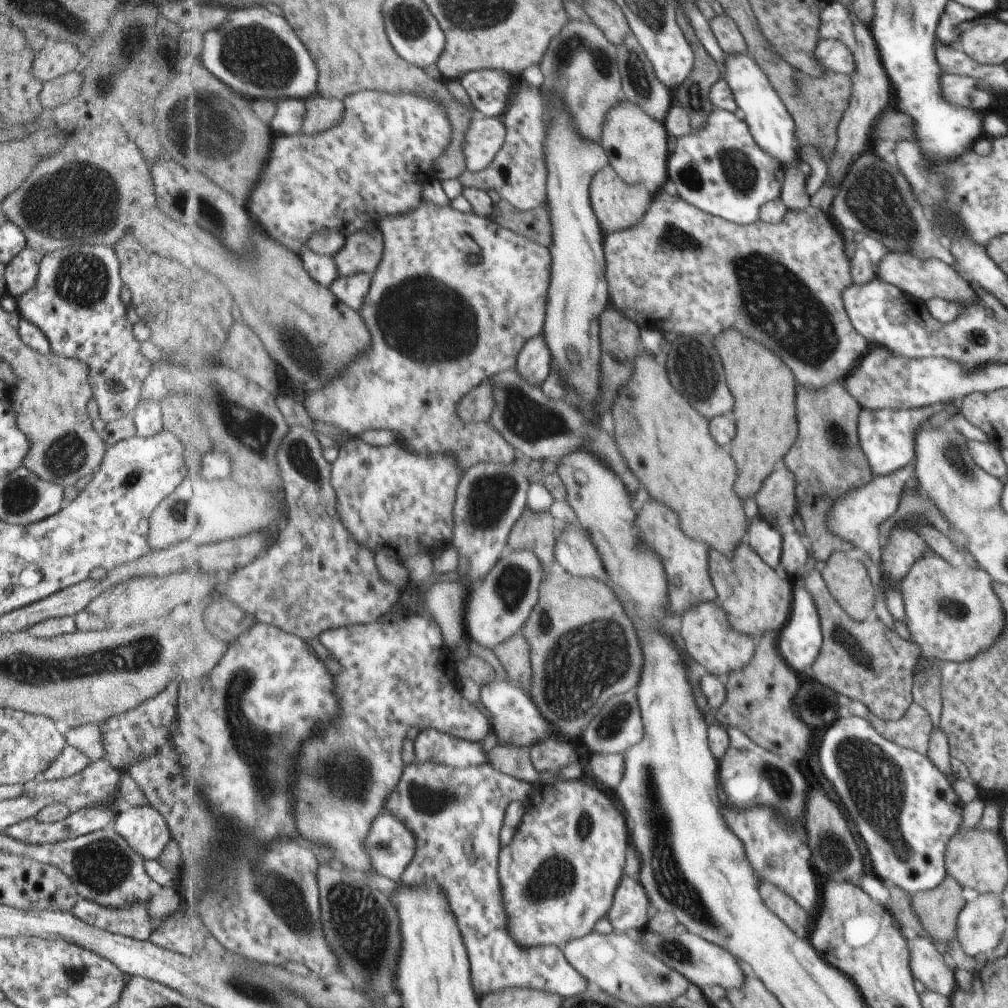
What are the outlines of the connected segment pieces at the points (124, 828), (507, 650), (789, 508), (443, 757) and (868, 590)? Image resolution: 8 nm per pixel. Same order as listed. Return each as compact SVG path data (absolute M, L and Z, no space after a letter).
M150 805L117 812L113 826L116 833L144 860L156 860L171 839L163 817Z
M517 633L491 651L501 661L502 668L512 682L516 682L523 689L532 688L534 678L532 646L523 633Z
M785 465L774 470L762 484L755 500L759 516L779 528L781 524L793 522L798 514L798 478Z
M437 729L419 732L414 741L417 760L431 761L452 767L487 765L489 752L483 750L481 743L462 739Z
M835 551L827 562L821 564L820 572L831 594L854 621L869 619L875 602L873 586L867 578L867 570L857 558L851 558L851 552Z

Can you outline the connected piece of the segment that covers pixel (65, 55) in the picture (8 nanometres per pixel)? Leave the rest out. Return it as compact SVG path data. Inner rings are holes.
M49 41L33 57L30 73L41 83L73 71L80 53L67 41Z

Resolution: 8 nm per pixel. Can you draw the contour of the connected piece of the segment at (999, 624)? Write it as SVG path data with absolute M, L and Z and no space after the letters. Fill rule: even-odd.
M928 548L899 586L904 623L920 652L938 661L962 663L995 643L1005 628L1006 615L993 582L983 569L956 569Z

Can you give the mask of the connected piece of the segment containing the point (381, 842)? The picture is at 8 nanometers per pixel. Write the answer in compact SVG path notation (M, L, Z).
M385 810L374 820L370 834L366 836L366 850L374 860L374 870L397 881L410 866L418 852L418 838L391 811Z

